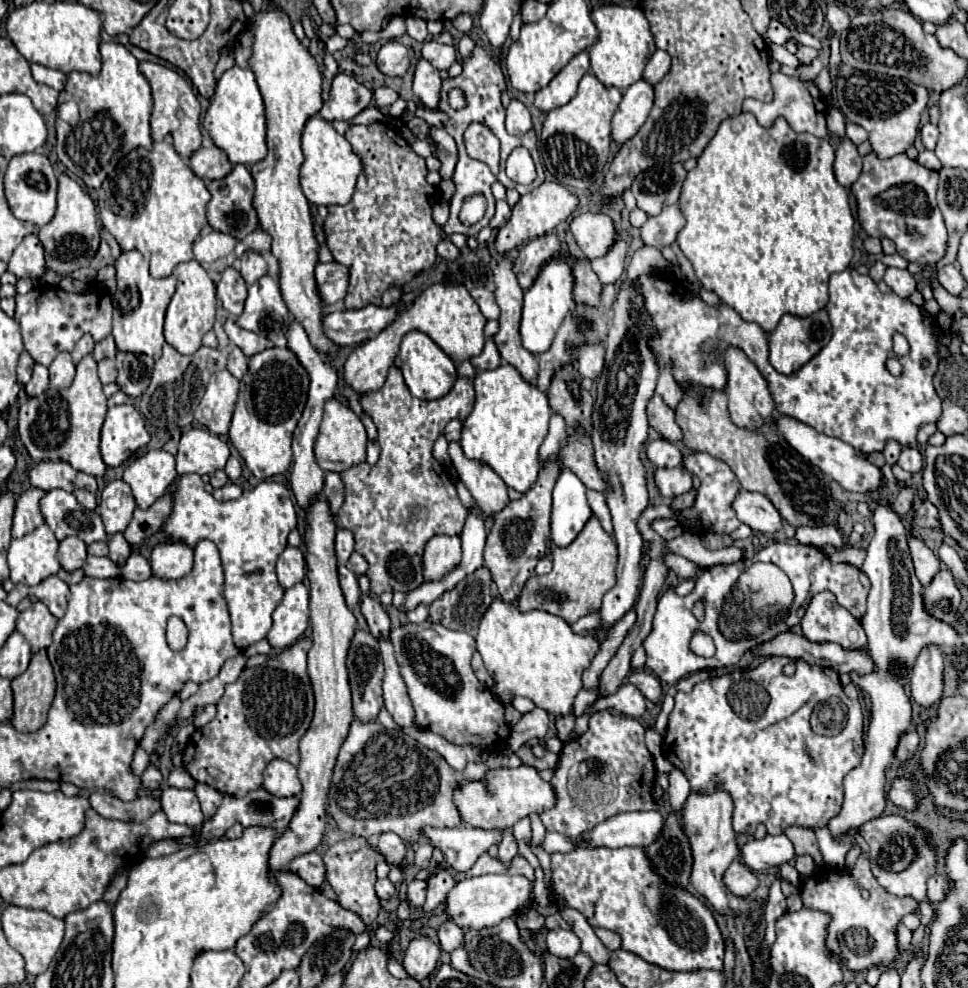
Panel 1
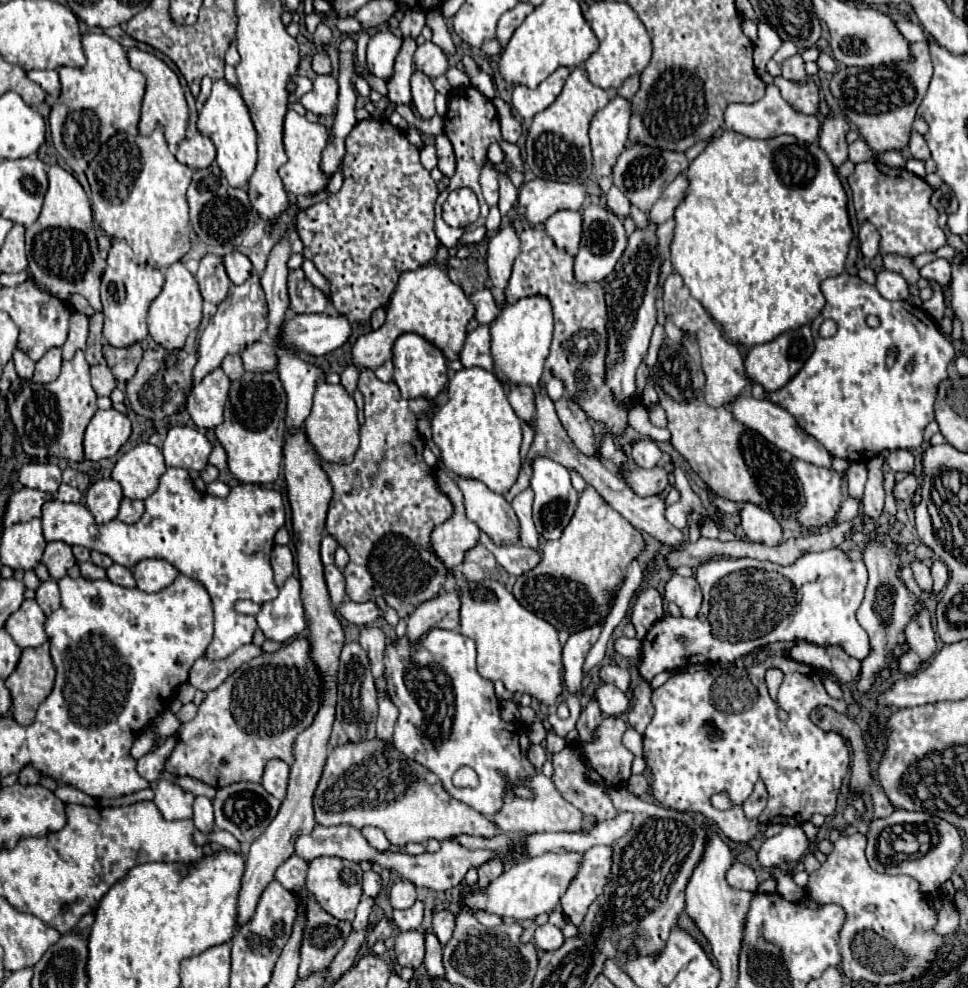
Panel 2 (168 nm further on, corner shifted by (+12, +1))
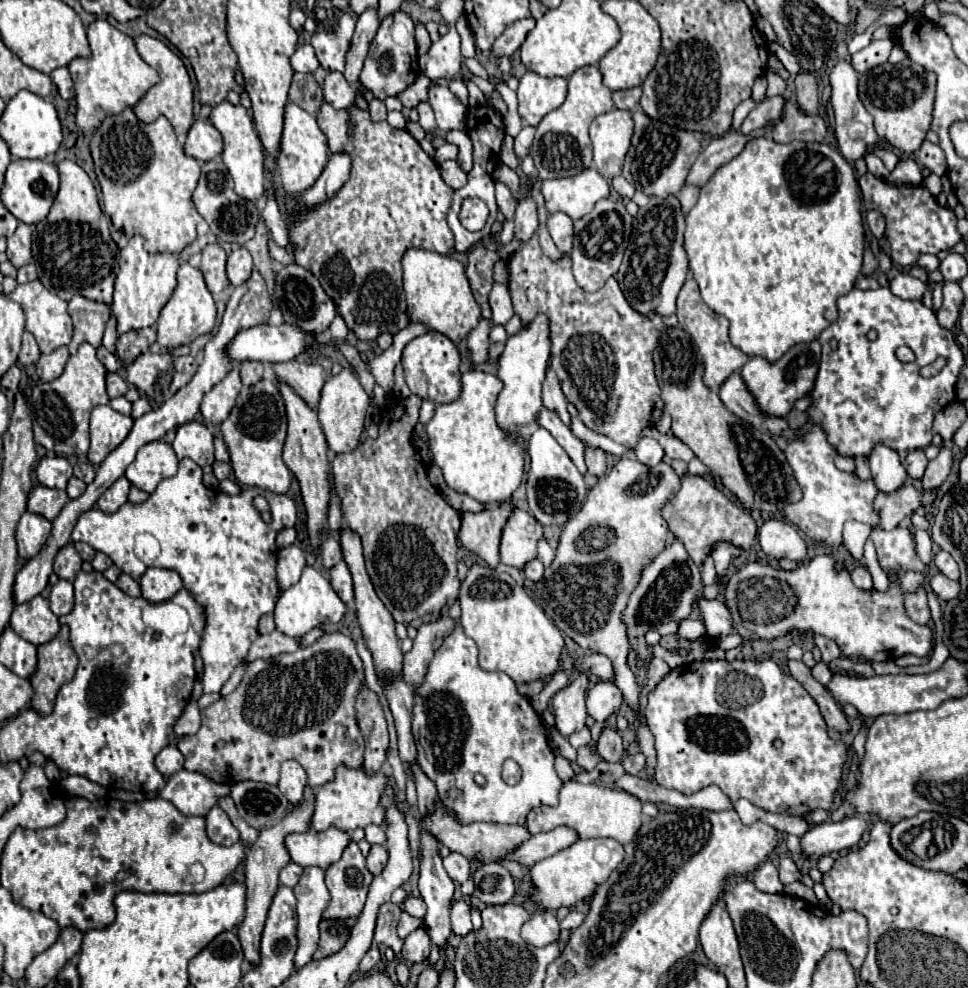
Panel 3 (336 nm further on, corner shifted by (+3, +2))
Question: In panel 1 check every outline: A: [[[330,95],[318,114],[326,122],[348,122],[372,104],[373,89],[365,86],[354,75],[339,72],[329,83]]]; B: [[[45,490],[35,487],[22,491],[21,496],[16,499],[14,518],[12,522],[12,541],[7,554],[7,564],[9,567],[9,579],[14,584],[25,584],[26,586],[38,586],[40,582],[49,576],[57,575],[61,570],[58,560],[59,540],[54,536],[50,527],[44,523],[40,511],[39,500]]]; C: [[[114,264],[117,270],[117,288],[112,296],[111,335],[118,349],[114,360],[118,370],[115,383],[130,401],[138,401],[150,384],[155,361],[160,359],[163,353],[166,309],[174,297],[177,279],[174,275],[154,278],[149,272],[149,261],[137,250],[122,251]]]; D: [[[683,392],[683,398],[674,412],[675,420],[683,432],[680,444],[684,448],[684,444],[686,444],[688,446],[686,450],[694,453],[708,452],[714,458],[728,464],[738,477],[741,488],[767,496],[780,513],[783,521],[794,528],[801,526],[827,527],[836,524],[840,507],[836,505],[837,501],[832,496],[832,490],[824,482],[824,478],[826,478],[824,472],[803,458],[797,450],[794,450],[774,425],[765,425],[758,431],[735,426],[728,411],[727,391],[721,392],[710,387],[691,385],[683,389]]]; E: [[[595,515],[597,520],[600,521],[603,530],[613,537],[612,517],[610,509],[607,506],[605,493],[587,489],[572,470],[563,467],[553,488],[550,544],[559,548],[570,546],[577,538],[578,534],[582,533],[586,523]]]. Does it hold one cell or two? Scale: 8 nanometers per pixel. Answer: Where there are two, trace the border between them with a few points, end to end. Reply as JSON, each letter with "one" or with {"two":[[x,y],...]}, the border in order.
{"A":"one","B":{"two":[[43,523],[23,536],[13,539]]},"C":{"two":[[118,351],[145,353],[155,360]]},"D":"one","E":{"two":[[587,489],[587,503],[595,514]]}}

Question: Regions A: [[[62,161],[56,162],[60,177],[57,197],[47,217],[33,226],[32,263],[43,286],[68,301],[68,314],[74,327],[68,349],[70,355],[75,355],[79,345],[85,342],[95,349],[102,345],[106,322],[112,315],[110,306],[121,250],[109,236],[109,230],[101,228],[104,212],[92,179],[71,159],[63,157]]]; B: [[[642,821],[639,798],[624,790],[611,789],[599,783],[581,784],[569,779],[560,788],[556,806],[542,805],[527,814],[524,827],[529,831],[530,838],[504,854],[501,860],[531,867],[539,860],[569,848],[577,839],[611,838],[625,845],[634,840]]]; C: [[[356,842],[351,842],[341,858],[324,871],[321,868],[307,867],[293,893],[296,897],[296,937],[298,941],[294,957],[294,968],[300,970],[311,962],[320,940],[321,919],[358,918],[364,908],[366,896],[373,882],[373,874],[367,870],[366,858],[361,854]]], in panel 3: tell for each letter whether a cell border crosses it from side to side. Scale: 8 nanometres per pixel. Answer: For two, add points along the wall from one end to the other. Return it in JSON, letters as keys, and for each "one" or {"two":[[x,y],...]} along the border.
{"A":{"two":[[68,301],[78,294],[109,306]]},"B":{"two":[[530,835],[539,831],[548,831],[559,825],[566,825],[574,831],[578,838]]},"C":{"two":[[324,871],[323,881],[328,891],[329,900],[322,911],[322,918]]}}

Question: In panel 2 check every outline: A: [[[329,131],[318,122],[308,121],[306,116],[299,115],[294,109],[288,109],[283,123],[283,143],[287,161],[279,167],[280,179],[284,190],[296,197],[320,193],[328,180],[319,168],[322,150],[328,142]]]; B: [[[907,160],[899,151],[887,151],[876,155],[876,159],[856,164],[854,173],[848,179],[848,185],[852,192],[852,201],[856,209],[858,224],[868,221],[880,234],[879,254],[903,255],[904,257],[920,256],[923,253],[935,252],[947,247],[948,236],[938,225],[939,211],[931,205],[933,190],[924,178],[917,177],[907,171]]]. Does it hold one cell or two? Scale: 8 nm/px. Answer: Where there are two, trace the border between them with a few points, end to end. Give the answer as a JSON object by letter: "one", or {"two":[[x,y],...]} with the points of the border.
{"A":"one","B":{"two":[[875,159],[893,168],[904,168]]}}

